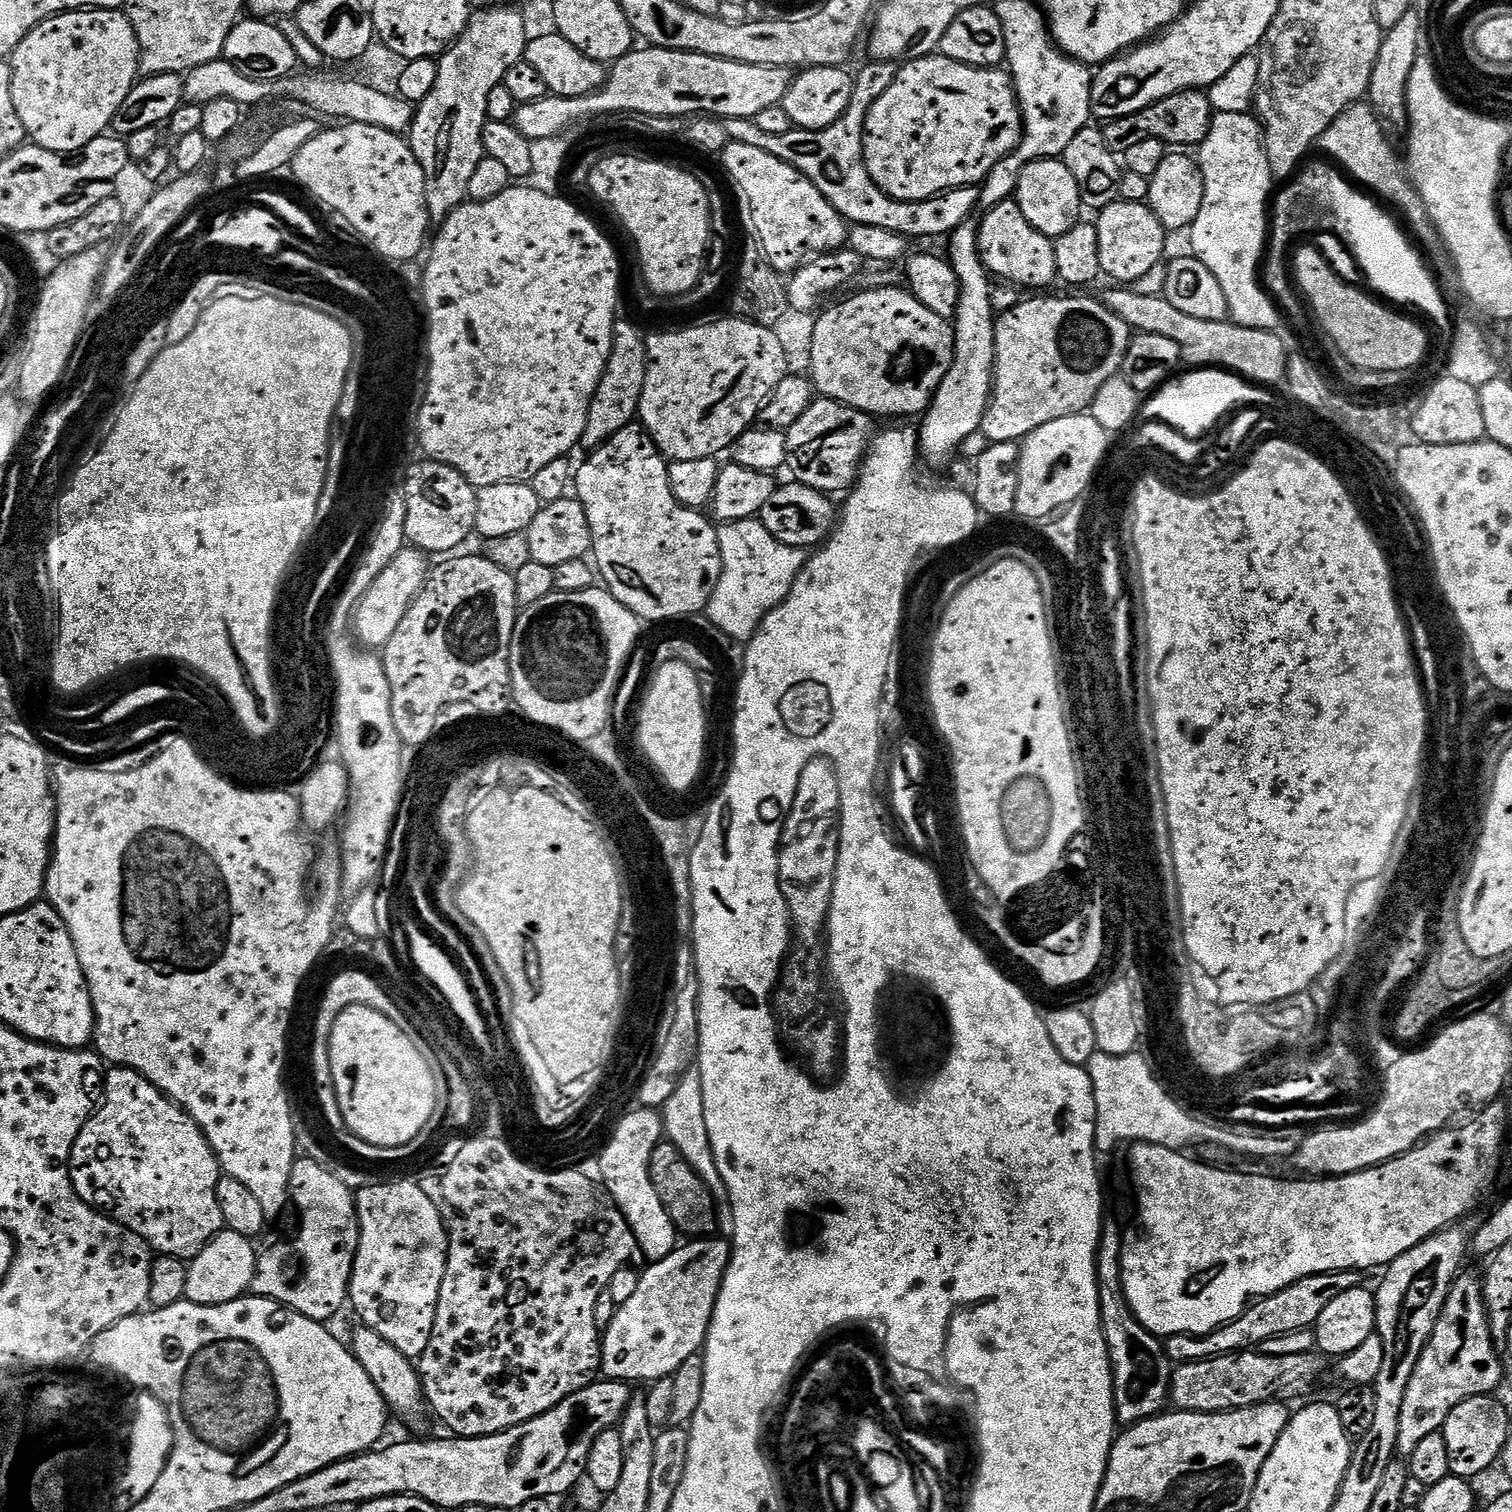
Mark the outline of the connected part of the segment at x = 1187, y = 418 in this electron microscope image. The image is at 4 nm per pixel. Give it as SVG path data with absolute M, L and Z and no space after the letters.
M1188 370L1181 380L1169 379L1159 390L1147 397L1152 408L1145 408L1148 416L1164 416L1164 420L1172 420L1176 428L1184 428L1184 432L1204 432L1228 404L1236 404L1236 400L1248 400L1248 396L1256 396L1256 388L1248 392L1247 379L1228 370Z

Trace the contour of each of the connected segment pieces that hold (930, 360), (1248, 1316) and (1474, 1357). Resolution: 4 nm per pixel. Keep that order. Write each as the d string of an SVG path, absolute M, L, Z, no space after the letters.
M869 287L867 291L834 305L829 312L821 311L815 317L810 379L821 397L867 412L873 418L919 417L928 411L942 378L946 378L954 362L956 333L953 325L934 314L934 310L926 310L919 298L903 287Z
M1327 1272L1314 1274L1310 1278L1302 1278L1282 1290L1269 1296L1262 1296L1259 1300L1248 1305L1237 1320L1232 1320L1222 1327L1208 1332L1205 1336L1190 1336L1178 1334L1169 1336L1166 1340L1168 1359L1173 1365L1189 1364L1195 1360L1205 1360L1211 1356L1225 1356L1231 1352L1243 1352L1264 1346L1267 1340L1275 1336L1288 1336L1291 1332L1300 1332L1303 1328L1311 1329L1316 1319L1338 1298L1338 1294L1346 1294L1346 1290L1361 1287L1361 1273L1355 1272Z
M1457 1275L1453 1280L1428 1345L1418 1358L1418 1366L1414 1366L1410 1386L1406 1386L1396 1443L1396 1451L1401 1457L1412 1457L1418 1442L1422 1442L1426 1434L1441 1431L1454 1406L1475 1396L1495 1393L1504 1376L1504 1368L1500 1365L1501 1353L1492 1340L1486 1318L1481 1277L1464 1275Z

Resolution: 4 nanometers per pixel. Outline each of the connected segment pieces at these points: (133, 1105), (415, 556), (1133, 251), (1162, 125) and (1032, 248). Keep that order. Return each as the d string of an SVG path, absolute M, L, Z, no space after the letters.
M133 1068L107 1069L102 1103L78 1134L70 1167L73 1190L92 1207L142 1237L153 1253L191 1262L225 1227L216 1197L216 1187L222 1177L216 1151L187 1112Z
M405 546L398 554L398 558L394 558L394 562L390 562L390 566L386 566L386 570L378 574L374 586L366 590L366 594L354 609L357 632L355 635L361 645L372 650L383 649L384 644L394 634L394 630L398 630L398 622L406 618L406 610L410 610L410 606L416 600L416 595L424 589L424 583L429 578L430 563L428 564L428 560L429 557L419 548Z
M1117 198L1105 208L1099 209L1097 216L1100 217L1095 218L1094 225L1098 236L1098 262L1105 277L1108 275L1110 279L1116 280L1112 282L1130 286L1136 280L1151 277L1151 272L1161 267L1165 259L1166 230L1147 203L1126 202Z
M1190 88L1168 96L1138 113L1107 121L1102 128L1109 149L1122 154L1147 137L1158 138L1165 145L1176 148L1197 147L1209 132L1214 111L1208 95L1201 89Z
M1009 198L995 204L983 214L984 221L978 224L976 245L980 251L980 261L989 273L993 277L1001 276L1012 284L1021 284L1024 288L1047 289L1044 287L1057 279L1053 241L1026 222L1026 214L1022 214L1015 199Z

